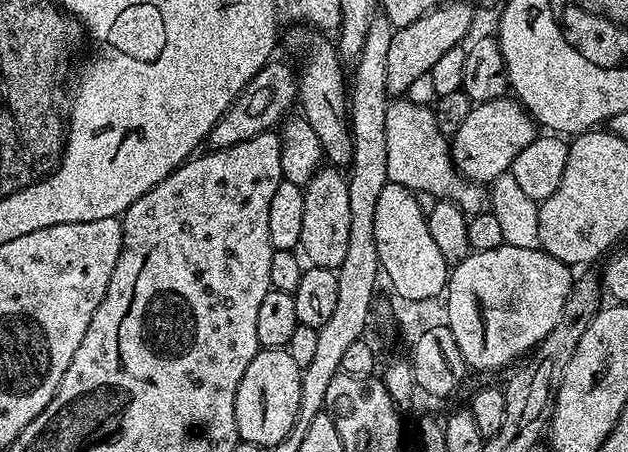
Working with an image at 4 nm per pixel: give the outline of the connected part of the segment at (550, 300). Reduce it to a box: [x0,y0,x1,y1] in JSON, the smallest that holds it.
[445,245,573,371]

